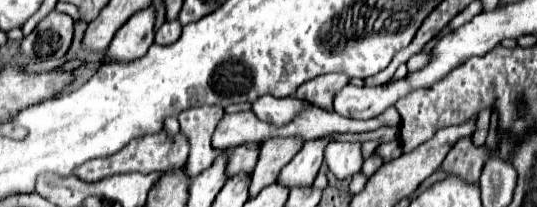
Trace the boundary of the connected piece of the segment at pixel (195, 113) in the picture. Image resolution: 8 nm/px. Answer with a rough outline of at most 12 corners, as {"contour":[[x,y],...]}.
{"contour":[[192,106],[178,114],[190,140],[190,178],[212,166],[222,152],[210,144],[224,110]]}

